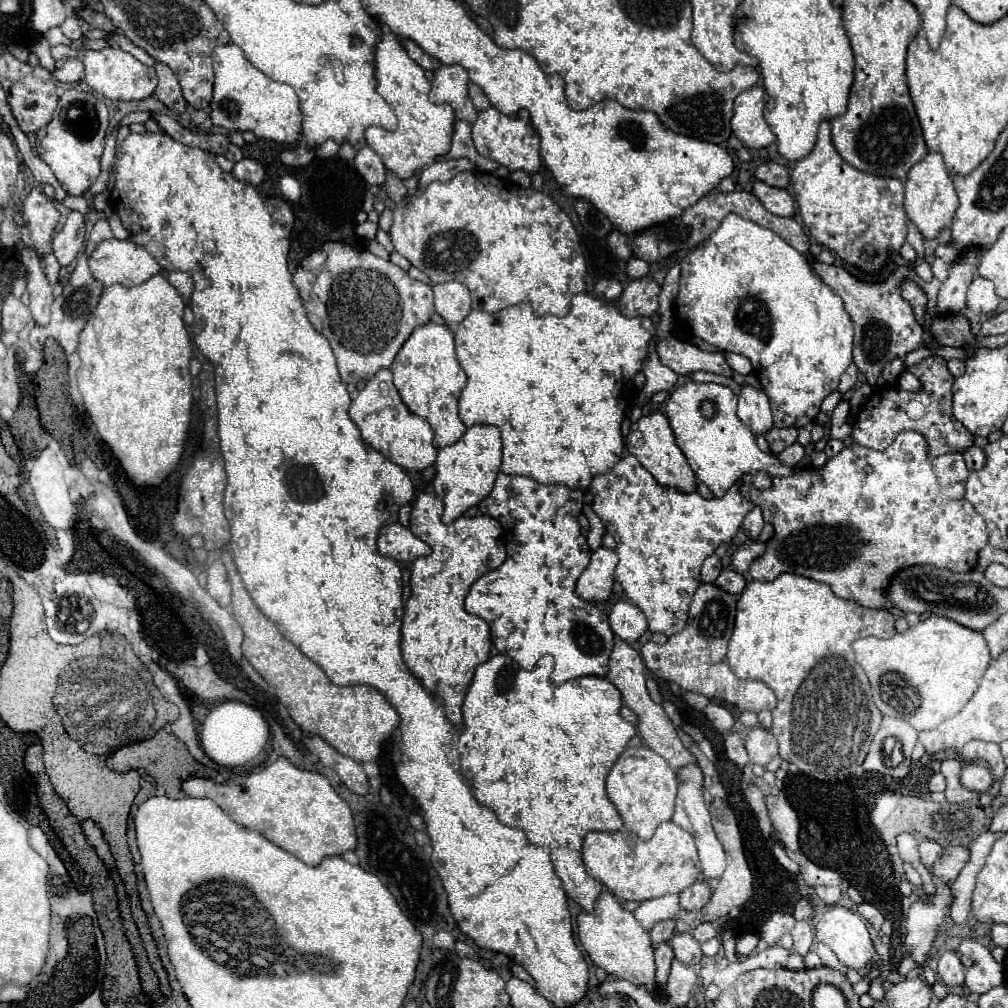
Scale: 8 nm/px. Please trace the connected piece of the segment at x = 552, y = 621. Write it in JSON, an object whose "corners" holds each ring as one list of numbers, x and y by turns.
{"corners":[[500,472,494,490,478,506,480,512,496,518,508,532,508,558,502,566,486,572,472,584,466,596,466,610,488,622,492,644,500,654,508,654,522,668,532,670,542,656,554,656,556,664,550,676,554,686,580,676,606,676,608,658,614,648,614,634,608,626,608,616,574,592,578,576,590,562,590,548,576,518,590,502,592,496,580,490,570,490,562,484,538,484,528,476,508,476]]}

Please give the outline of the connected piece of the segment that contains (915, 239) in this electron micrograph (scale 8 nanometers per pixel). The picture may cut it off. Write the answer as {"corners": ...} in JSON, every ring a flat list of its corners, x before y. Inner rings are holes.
{"corners":[[908,222,908,244,918,252,918,262,924,260,924,238,920,230,916,230,914,222]]}

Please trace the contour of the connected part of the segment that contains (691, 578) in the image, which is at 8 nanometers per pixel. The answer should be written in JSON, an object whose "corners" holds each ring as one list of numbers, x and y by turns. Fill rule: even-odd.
{"corners":[[626,454,610,472,592,480,592,510,614,536,616,554,620,556,614,578,622,584,628,600,646,614,650,632,672,636,686,626,692,594,702,582,702,562,714,554,718,544,736,536,742,518,754,508,738,494,738,484,724,498,704,500,698,492,684,494,660,486,632,454]]}

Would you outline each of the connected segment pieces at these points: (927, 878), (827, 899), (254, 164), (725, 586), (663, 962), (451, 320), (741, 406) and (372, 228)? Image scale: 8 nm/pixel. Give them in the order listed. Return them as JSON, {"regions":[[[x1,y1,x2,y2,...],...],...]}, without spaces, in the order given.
{"regions":[[[900,834,898,836,898,852,900,852,900,858,904,862,908,862,922,876,922,890,924,890,924,894,932,894,932,890,936,890,936,886,932,886,930,870,920,862,916,838,912,838,910,834]],[[814,886,814,890,816,890,816,894,820,896,820,900,824,902,824,904,828,904,828,906,832,906,832,904,836,904,838,902,838,898,840,898,840,886]],[[244,158,240,162,236,162,234,170,232,170,232,176,240,182,248,182,252,186,258,186,264,182,266,178,266,170,264,166,258,162,258,160,252,160,252,158]],[[724,570,718,578,716,578,716,586,720,586,722,590,726,590,726,592,730,592,730,594,742,594,744,592,744,586,748,584,748,580,746,580,746,576,744,574,740,574,740,572,736,572,736,570]],[[662,942,660,946,654,948,654,956,656,956,656,982,658,982,658,988,664,990,666,986,666,978,668,978,668,972,670,972,670,962,674,958,674,952,672,952,672,946,668,942]],[[444,282,434,286,434,308,450,324,460,324,470,314,470,292,460,282]],[[742,384,742,390,738,394,738,418,754,434,766,434,766,430,772,428,772,410,764,390]],[[364,222,364,224,358,224,356,226,356,234,360,236,360,238,364,238,366,242,370,242,370,240,374,240,376,238,376,230,378,230,378,224,374,224,374,222]]]}

